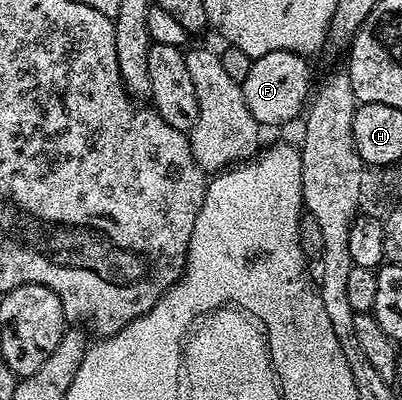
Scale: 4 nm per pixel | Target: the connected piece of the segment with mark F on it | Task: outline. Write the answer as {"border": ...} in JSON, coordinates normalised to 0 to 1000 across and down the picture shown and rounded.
{"border":[[[669,128],[669,138],[649,138],[627,150],[619,188],[602,203],[609,268],[619,268],[619,288],[629,288],[647,318],[664,313],[704,313],[734,290],[751,285],[776,225],[774,173],[764,165],[766,145],[729,128]]]}

